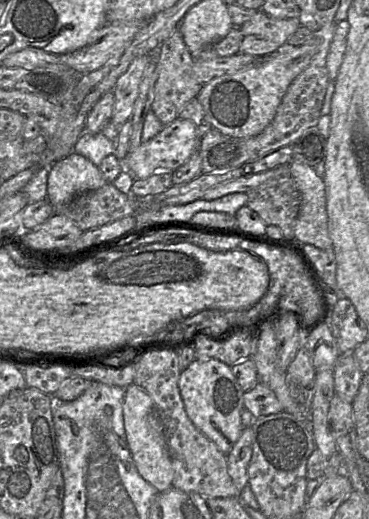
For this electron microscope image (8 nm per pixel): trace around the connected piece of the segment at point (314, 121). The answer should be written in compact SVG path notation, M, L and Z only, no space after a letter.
M335 21L318 30L299 26L287 40L292 46L315 46L316 52L308 67L290 84L270 124L258 135L249 138L233 138L212 128L199 140L202 174L225 174L257 161L286 146L293 145L308 129L316 127L321 117L326 88L329 84L326 58L335 30Z

